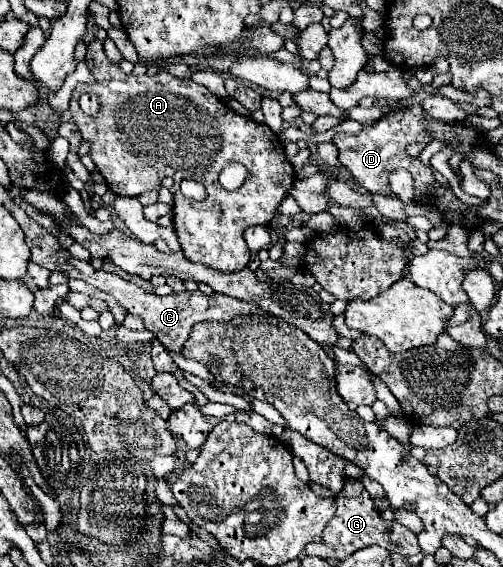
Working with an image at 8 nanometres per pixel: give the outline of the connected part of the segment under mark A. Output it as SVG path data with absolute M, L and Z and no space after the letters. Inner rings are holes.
M89 45L85 57L95 85L83 87L83 91L99 97L99 113L95 117L83 115L77 101L71 101L61 120L75 123L83 139L91 141L89 155L107 187L119 197L137 197L146 191L158 190L162 180L171 177L175 181L173 223L183 255L193 263L203 263L225 273L245 269L251 251L247 249L243 231L251 225L269 227L277 205L293 185L295 171L285 157L283 145L277 143L277 135L267 125L233 113L225 101L191 79L177 79L167 71L151 77L125 77L119 65L111 63L105 55L103 59L89 55L93 49L99 53L101 45ZM231 161L243 163L249 171L237 191L227 191L217 181L219 173ZM183 179L201 181L209 197L201 203L189 201L191 209L183 209L183 193L179 191Z

